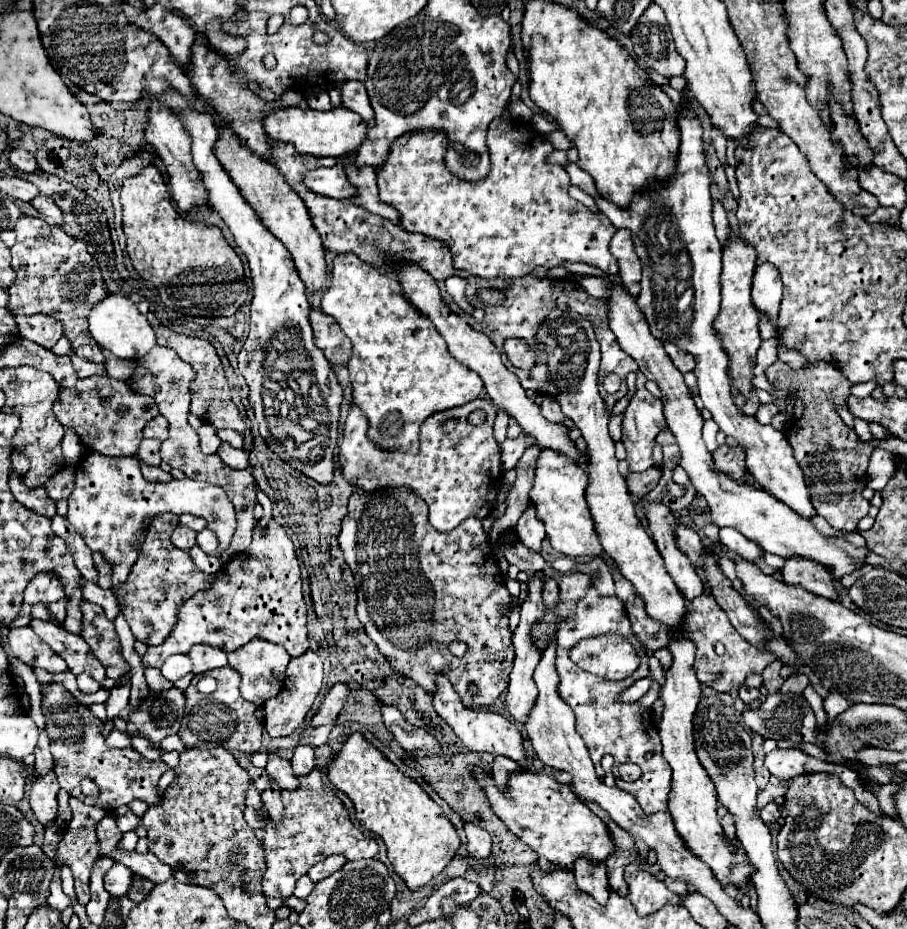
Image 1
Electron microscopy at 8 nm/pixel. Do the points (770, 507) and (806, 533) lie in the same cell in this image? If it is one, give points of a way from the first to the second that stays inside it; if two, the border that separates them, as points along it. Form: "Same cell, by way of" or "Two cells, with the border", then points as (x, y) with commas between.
Same cell, by way of (788, 520)

